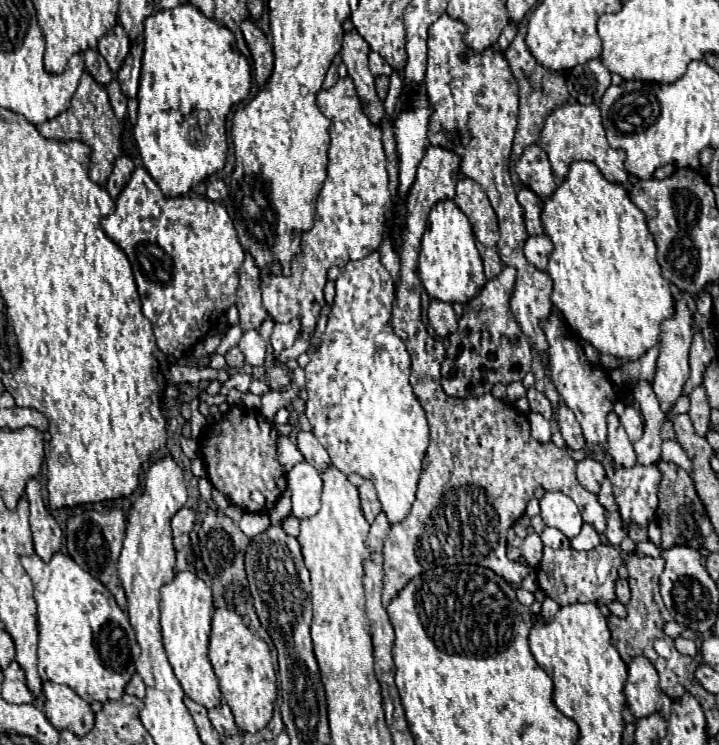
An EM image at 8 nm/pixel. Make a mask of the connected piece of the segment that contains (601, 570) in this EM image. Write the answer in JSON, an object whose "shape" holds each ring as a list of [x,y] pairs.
{"shape":[[[600,544],[590,552],[578,552],[574,548],[554,550],[544,546],[544,558],[538,564],[538,584],[560,606],[576,604],[576,602],[600,602],[606,604],[616,600],[614,596],[614,582],[618,578],[616,570],[622,564],[620,550],[614,546]]]}

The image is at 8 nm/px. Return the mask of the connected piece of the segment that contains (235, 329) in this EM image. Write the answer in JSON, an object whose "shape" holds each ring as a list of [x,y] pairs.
{"shape":[[[232,324],[228,330],[232,330],[232,332],[226,332],[226,336],[222,338],[222,342],[220,342],[220,346],[214,350],[214,354],[226,354],[226,350],[230,348],[230,346],[236,346],[238,342],[240,342],[240,338],[242,338],[242,326],[240,324]]]}

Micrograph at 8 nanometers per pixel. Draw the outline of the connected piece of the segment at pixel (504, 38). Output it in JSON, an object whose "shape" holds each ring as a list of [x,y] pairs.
{"shape":[[[508,22],[508,26],[502,30],[500,40],[498,40],[498,44],[500,44],[500,50],[502,50],[502,52],[508,48],[508,44],[514,40],[514,36],[516,36],[516,24],[514,24],[514,22]]]}

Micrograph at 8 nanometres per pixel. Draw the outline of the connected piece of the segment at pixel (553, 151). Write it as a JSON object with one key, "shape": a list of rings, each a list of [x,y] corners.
{"shape":[[[566,102],[564,106],[558,106],[544,122],[544,128],[540,132],[538,146],[548,154],[548,160],[552,164],[552,170],[558,178],[564,178],[568,172],[570,162],[574,160],[588,160],[598,166],[598,170],[604,174],[606,180],[624,184],[628,180],[628,172],[624,170],[624,158],[626,154],[622,150],[610,148],[606,142],[606,132],[600,120],[600,108],[596,104],[580,104],[580,102]]]}

